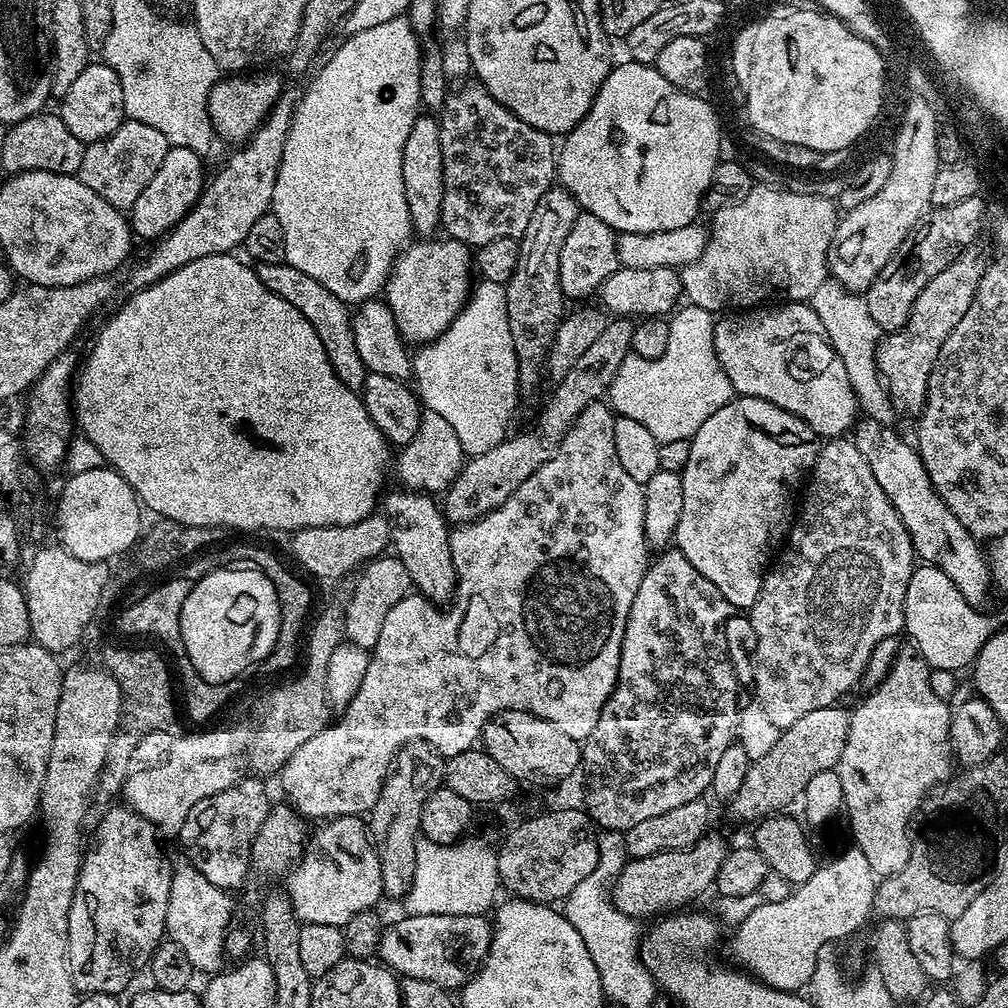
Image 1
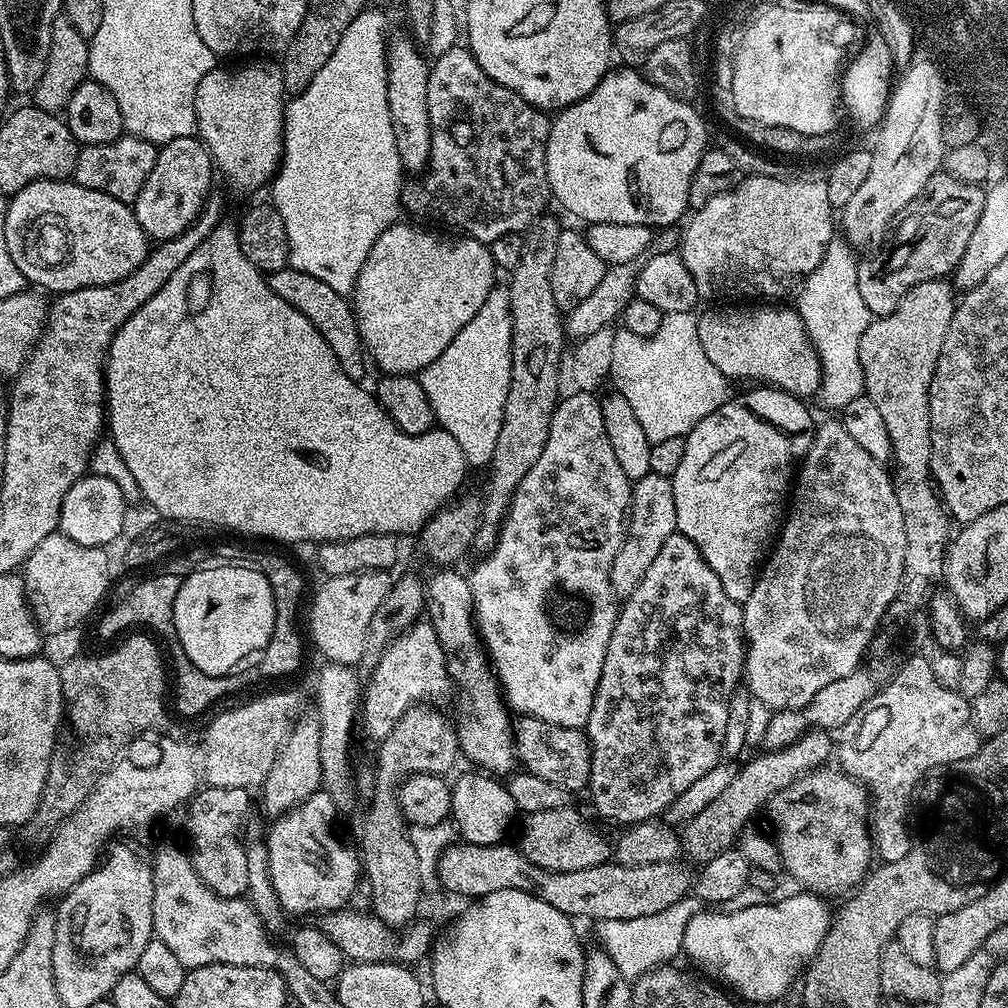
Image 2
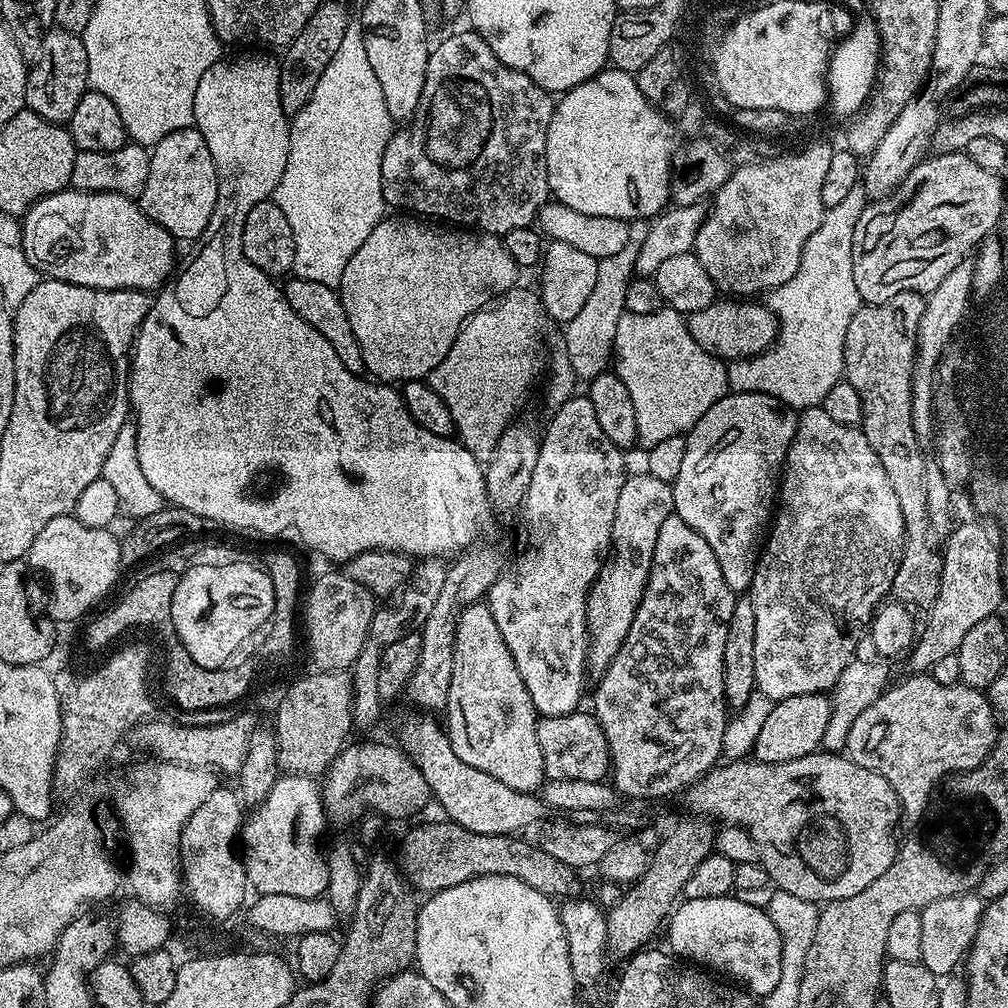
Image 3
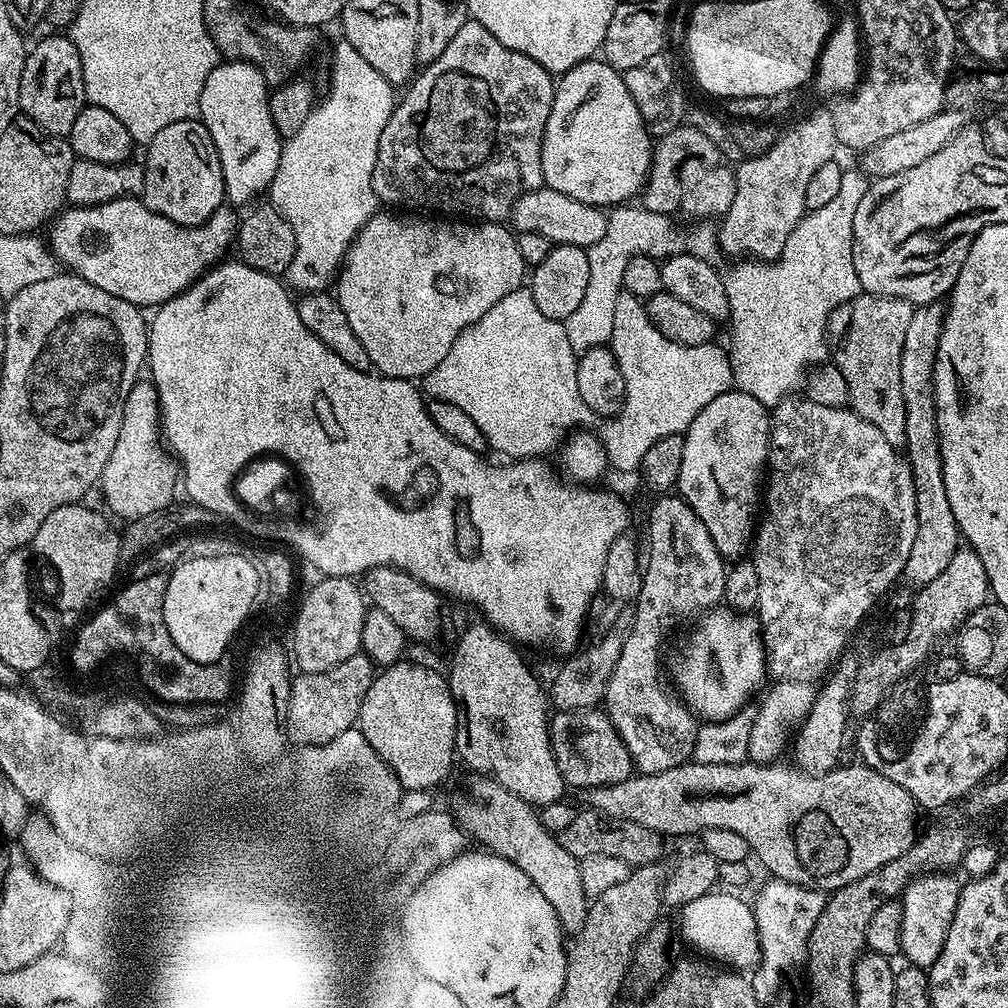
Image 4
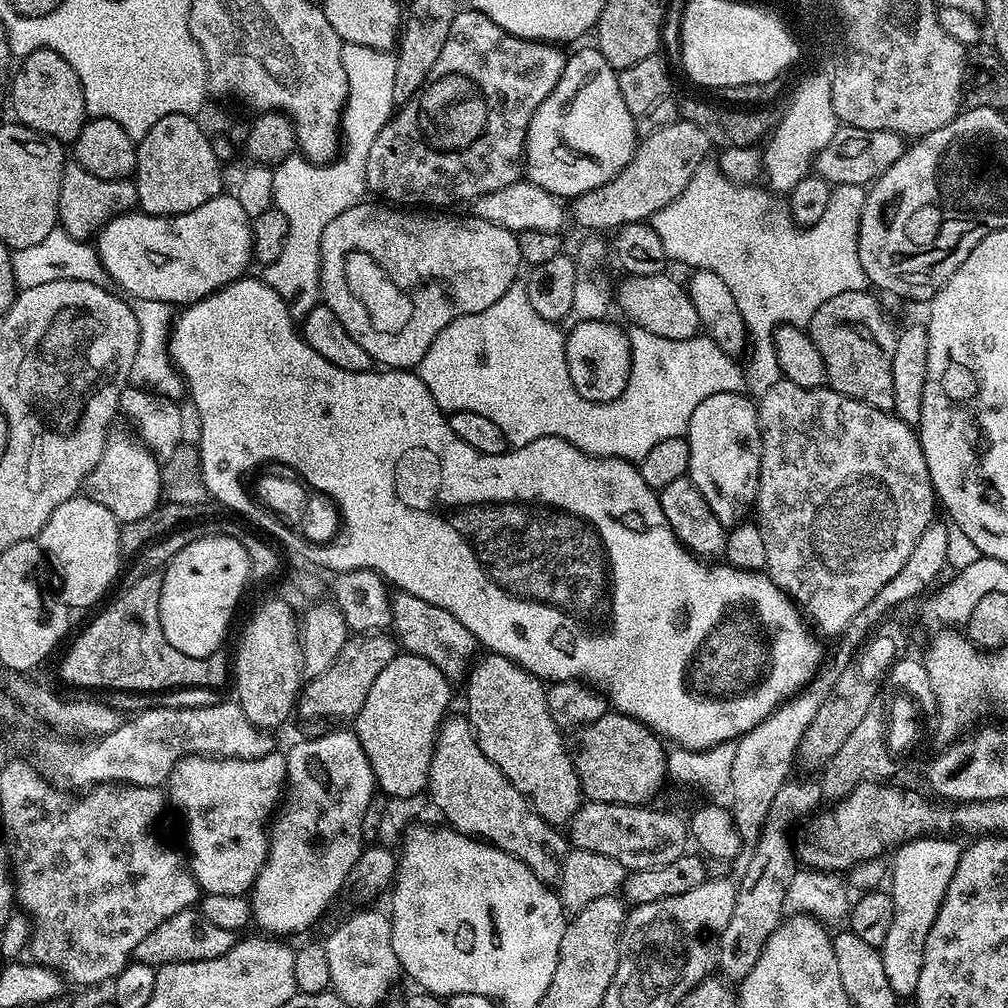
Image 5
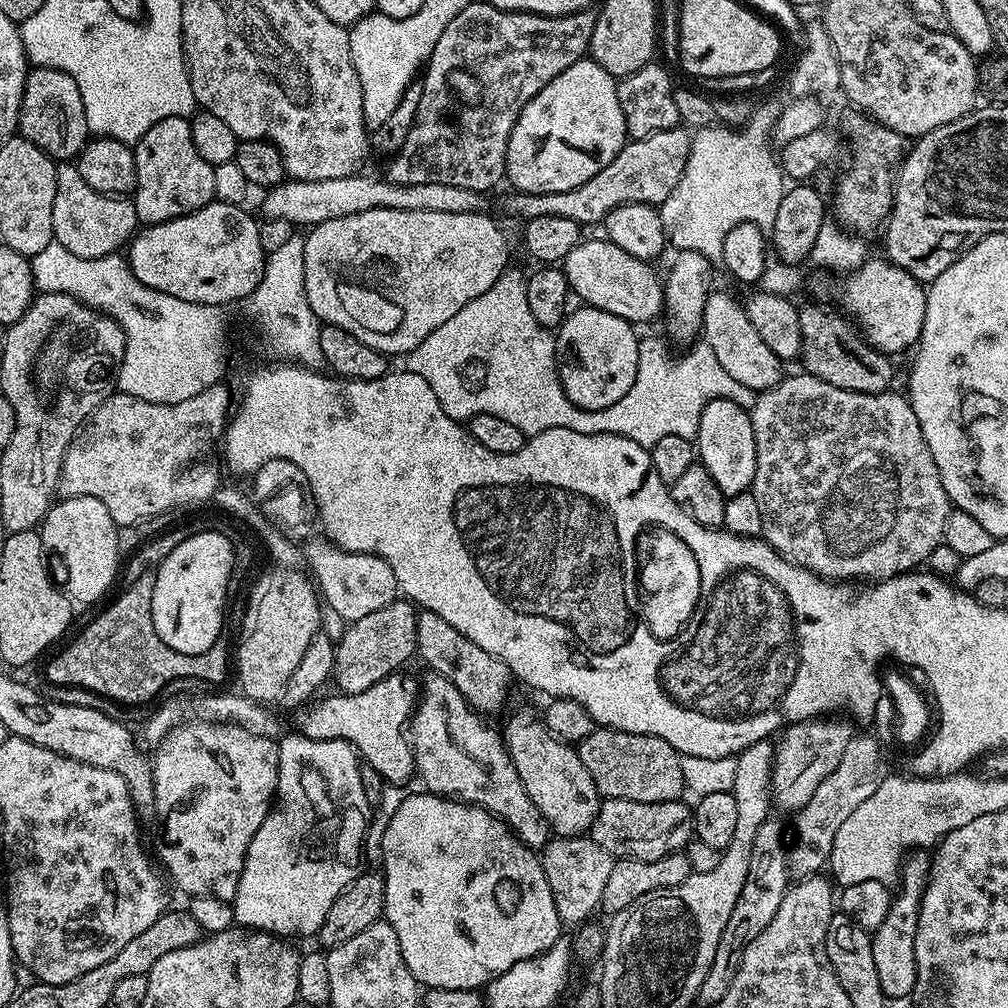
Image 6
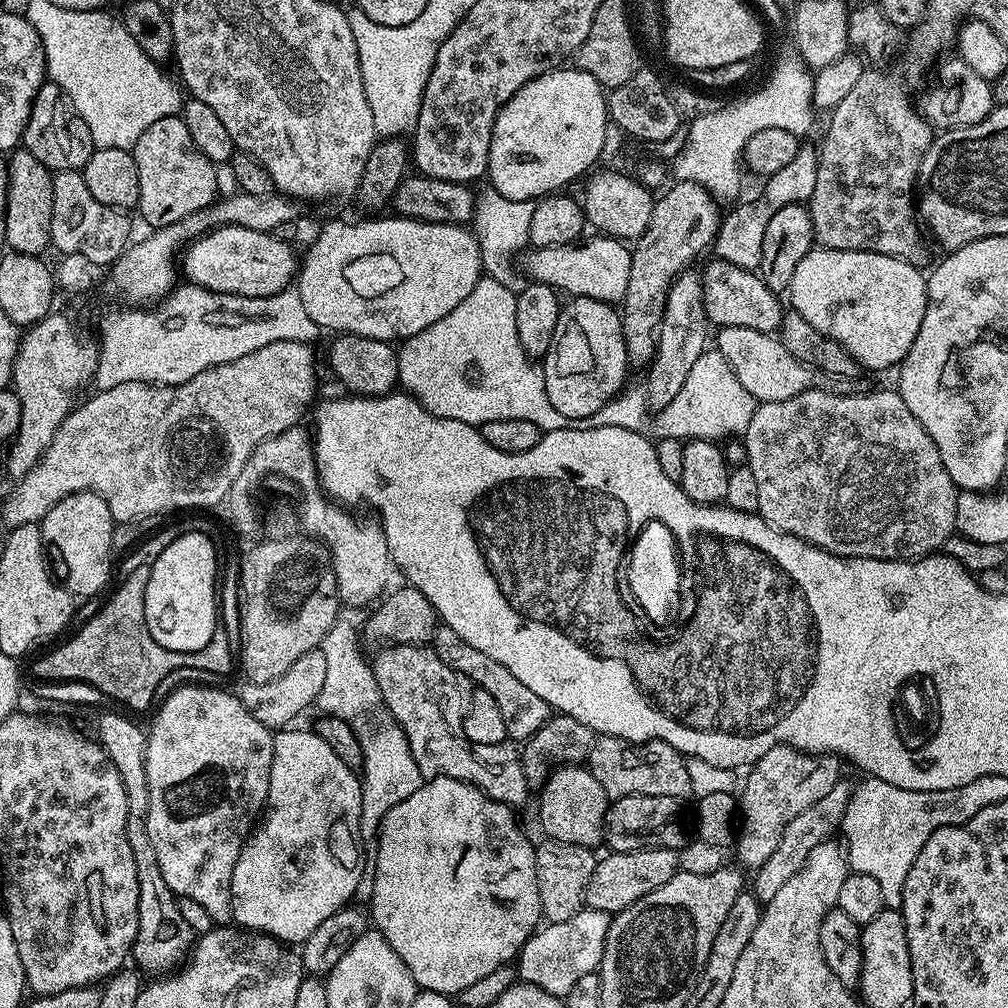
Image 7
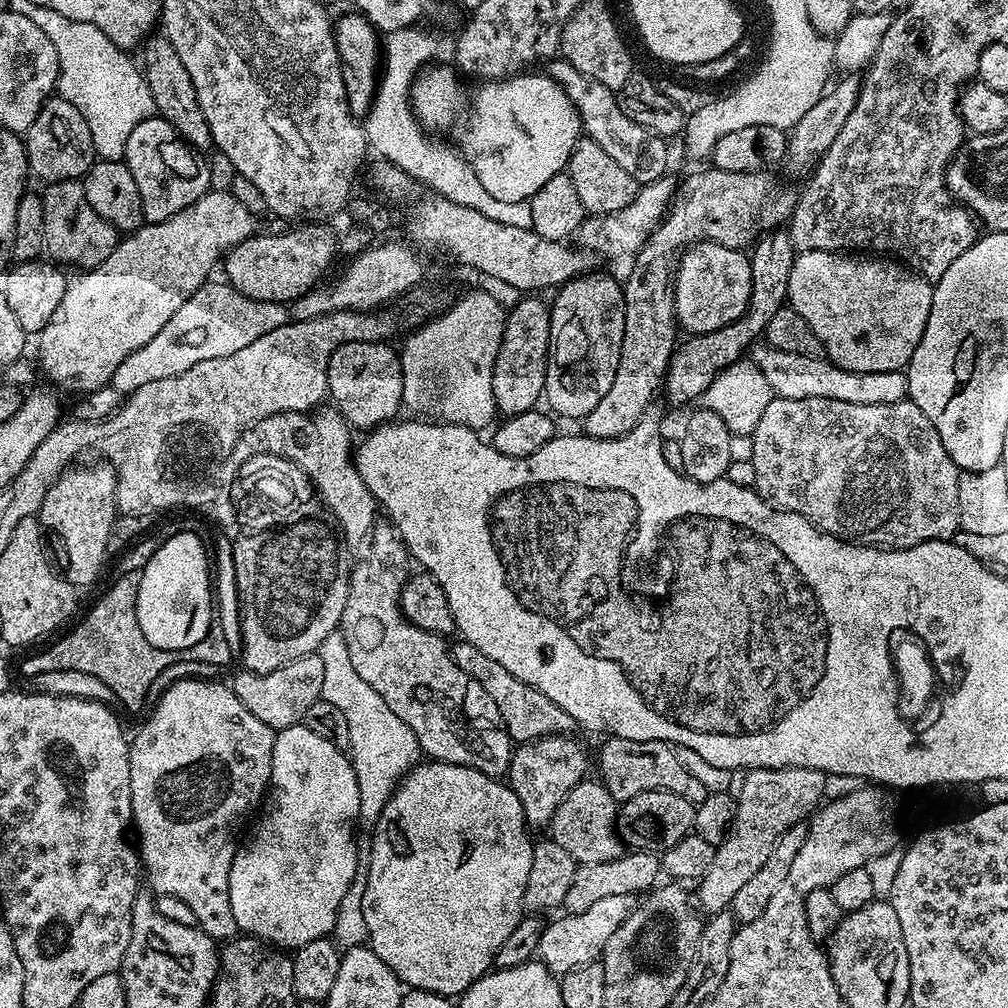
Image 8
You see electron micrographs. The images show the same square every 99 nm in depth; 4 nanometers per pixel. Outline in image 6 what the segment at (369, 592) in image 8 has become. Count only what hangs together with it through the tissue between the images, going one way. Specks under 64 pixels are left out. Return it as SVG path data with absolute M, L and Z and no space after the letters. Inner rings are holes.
M425 671L424 682L419 685L418 703L410 719L410 743L415 760L415 775L425 789L438 796L446 796L450 800L458 800L465 804L476 804L486 809L491 816L497 816L503 824L508 825L512 835L533 850L543 849L550 839L550 829L544 816L536 809L534 802L526 794L522 786L522 778L518 778L518 770L514 770L514 762L499 731L480 724L481 717L454 690L446 678L436 672Z

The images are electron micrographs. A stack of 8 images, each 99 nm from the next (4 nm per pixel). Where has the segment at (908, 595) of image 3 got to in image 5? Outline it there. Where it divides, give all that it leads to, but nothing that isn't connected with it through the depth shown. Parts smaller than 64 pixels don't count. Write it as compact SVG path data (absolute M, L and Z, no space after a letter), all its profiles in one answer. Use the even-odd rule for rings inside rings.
M865 290L863 292L847 292L846 294L834 294L834 298L830 298L830 302L822 302L822 306L818 306L818 310L814 310L814 318L810 318L810 322L806 326L808 337L814 342L814 346L818 346L818 354L822 354L822 362L826 366L826 384L827 387L832 388L838 394L849 396L855 400L874 406L883 412L892 412L894 406L894 342L896 341L896 333L898 331L897 325L892 325L892 320L886 313L880 309L880 304L871 296L871 291Z

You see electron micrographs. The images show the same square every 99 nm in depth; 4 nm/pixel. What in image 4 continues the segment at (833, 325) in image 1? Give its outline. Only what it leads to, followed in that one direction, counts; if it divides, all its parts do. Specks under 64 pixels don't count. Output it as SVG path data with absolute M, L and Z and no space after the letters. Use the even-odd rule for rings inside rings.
M859 167L848 168L842 174L842 190L838 198L830 201L826 214L808 214L802 227L792 231L786 238L786 246L777 260L771 262L736 262L724 276L730 325L732 324L732 345L727 345L728 361L732 371L735 391L750 394L758 402L775 406L787 400L805 387L813 366L819 366L829 359L828 319L838 306L861 295L860 279L854 270L852 257L852 235L854 234L854 213L862 203L862 197L870 183Z

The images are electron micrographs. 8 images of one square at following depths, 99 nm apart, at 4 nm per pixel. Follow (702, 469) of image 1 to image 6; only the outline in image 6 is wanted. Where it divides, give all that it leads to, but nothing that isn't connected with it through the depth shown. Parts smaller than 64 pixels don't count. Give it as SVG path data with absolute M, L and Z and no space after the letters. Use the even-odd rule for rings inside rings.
M726 398L711 400L702 410L698 430L694 437L699 463L714 478L714 486L725 498L749 491L754 482L756 451L754 450L754 426L749 409L738 406Z

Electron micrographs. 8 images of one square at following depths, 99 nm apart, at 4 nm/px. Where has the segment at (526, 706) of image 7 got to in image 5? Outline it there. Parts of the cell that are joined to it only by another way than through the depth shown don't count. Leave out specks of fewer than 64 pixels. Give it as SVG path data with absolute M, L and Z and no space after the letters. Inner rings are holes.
M397 591L392 596L391 631L405 653L426 658L451 682L463 681L467 677L468 669L478 652L476 639L470 630L466 630L466 626L462 626L462 622L458 622L458 618L454 618L454 614L422 598L414 598L414 594L409 592Z

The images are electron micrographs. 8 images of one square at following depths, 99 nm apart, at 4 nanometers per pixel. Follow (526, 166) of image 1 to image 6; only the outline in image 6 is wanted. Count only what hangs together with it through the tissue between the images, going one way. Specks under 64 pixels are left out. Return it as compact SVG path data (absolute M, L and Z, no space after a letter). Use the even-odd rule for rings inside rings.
M470 2L466 10L442 30L430 54L422 72L422 98L414 124L406 142L387 161L387 179L393 184L410 186L442 182L446 186L491 193L491 188L505 179L506 146L510 142L510 130L514 130L514 122L518 122L518 114L542 86L554 82L562 70L589 55L595 21L596 12L592 10L565 16L539 16L533 12L507 12L486 2Z

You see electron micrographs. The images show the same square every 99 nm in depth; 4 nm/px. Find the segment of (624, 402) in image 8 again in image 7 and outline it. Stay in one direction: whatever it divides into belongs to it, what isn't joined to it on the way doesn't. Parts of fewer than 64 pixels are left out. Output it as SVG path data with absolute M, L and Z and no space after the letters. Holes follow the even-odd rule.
M685 180L673 183L673 185L673 188L665 187L659 193L650 218L650 226L646 228L639 240L635 241L634 247L631 249L630 283L626 286L626 294L622 301L620 321L628 351L628 362L632 366L636 366L636 364L651 365L656 354L656 333L660 331L662 314L666 306L666 294L672 283L676 281L676 275L696 262L692 260L698 259L704 251L708 252L713 247L721 224L721 205L705 188Z

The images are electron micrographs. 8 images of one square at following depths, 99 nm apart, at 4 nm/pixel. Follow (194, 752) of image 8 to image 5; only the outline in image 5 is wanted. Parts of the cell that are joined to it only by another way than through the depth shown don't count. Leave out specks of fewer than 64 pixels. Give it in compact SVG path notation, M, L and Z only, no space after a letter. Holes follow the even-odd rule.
M277 750L262 758L239 760L233 756L181 756L166 781L166 792L184 815L184 832L188 835L186 863L191 868L196 885L204 894L251 893L252 884L268 857L266 829L282 800L288 779L288 757Z

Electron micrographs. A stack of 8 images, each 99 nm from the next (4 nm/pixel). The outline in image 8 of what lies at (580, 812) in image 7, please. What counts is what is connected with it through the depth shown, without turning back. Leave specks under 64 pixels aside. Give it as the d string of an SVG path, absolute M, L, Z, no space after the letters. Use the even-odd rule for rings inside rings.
M585 778L570 790L570 794L566 794L566 798L562 798L562 804L558 806L550 825L550 838L558 842L558 846L562 846L562 850L566 850L566 854L570 854L570 858L574 858L577 865L610 862L624 855L626 851L616 826L617 815L618 801L604 789L599 779Z

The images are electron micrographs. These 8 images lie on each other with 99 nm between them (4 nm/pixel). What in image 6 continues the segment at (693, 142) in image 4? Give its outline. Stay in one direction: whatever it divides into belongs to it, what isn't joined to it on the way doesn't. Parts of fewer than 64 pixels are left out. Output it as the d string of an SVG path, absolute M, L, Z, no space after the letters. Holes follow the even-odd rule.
M677 126L655 132L646 138L629 139L624 149L614 158L614 162L598 170L598 174L594 174L590 182L582 182L582 186L574 186L574 190L561 192L513 191L504 208L512 216L520 215L524 222L554 214L554 218L570 218L570 222L587 226L599 225L606 214L610 214L610 210L623 204L659 206L666 202L666 198L670 198L674 186L678 186L678 178L682 178L682 170L686 170L686 158L690 158L692 138L693 133L687 127Z

